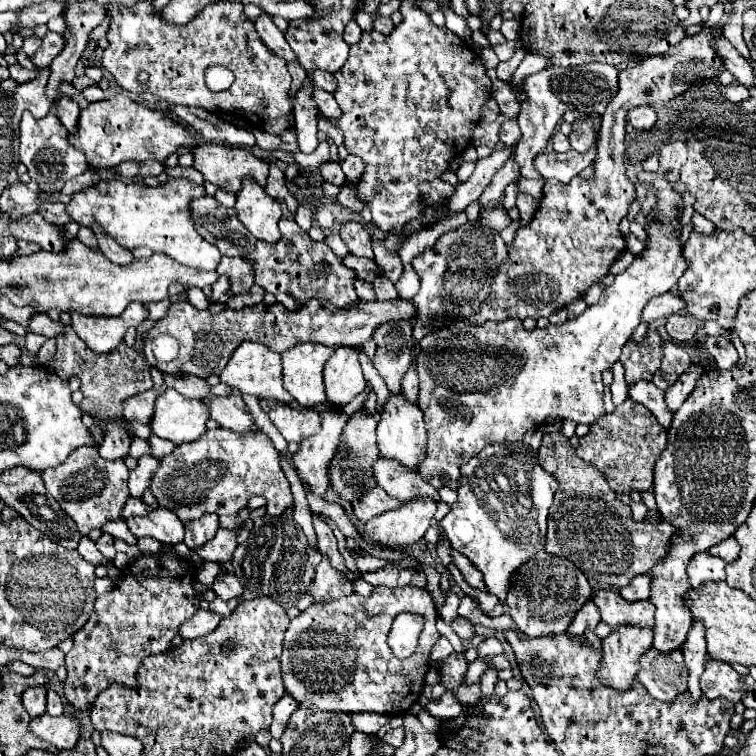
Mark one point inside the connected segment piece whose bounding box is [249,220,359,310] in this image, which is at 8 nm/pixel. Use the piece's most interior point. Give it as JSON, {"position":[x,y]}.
{"position":[296,269]}

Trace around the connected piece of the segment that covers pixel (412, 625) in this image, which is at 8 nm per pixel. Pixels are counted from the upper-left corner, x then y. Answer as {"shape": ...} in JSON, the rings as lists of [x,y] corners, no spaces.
{"shape":[[[403,612],[393,622],[393,628],[389,630],[389,648],[397,658],[409,658],[411,652],[417,648],[419,634],[423,630],[423,616]]]}

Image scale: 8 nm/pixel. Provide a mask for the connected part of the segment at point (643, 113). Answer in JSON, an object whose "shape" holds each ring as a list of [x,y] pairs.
{"shape":[[[635,106],[627,112],[627,122],[637,130],[649,130],[655,126],[657,114],[651,106]]]}

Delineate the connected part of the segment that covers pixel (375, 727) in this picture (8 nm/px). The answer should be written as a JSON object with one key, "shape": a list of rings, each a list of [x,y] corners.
{"shape":[[[351,712],[351,724],[357,732],[365,734],[377,734],[385,724],[389,722],[389,716],[379,716],[379,714],[355,714]]]}

